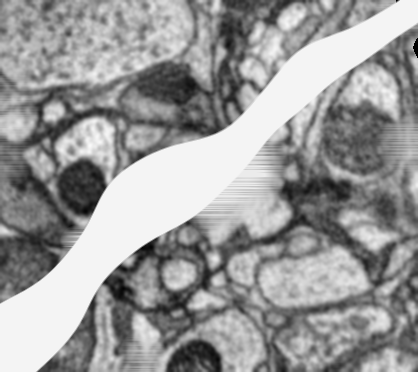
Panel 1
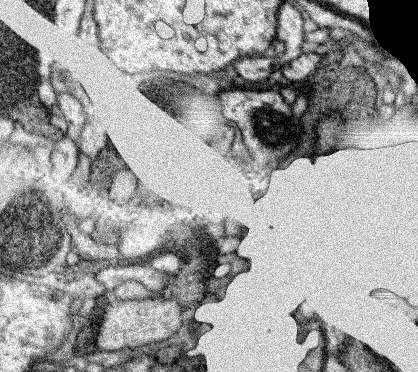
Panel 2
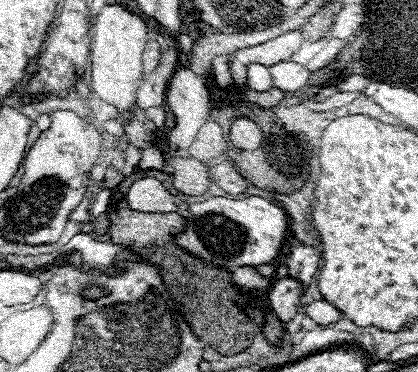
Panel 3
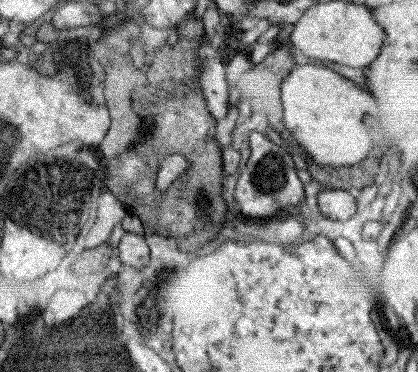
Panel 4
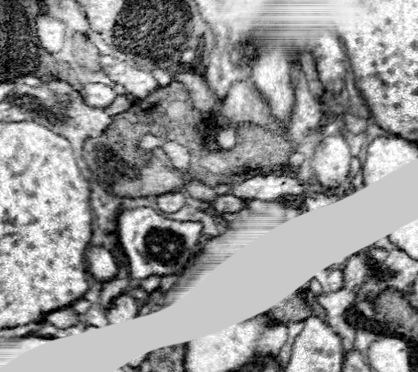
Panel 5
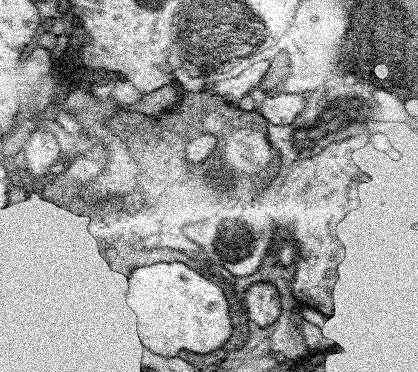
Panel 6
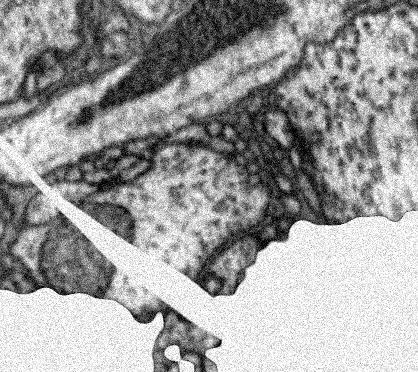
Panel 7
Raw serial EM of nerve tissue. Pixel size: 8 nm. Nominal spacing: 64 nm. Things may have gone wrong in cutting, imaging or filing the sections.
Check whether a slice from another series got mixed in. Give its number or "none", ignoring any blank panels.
7

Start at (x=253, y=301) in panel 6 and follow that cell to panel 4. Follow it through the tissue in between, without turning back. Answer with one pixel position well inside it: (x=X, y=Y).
(x=339, y=205)

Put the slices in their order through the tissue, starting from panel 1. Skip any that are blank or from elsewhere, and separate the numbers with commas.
1, 3, 2, 5, 4, 6

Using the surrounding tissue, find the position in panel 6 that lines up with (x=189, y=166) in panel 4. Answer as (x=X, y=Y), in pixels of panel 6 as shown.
(x=198, y=169)

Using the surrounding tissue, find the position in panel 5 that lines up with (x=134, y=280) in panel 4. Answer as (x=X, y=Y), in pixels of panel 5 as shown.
(x=61, y=94)

